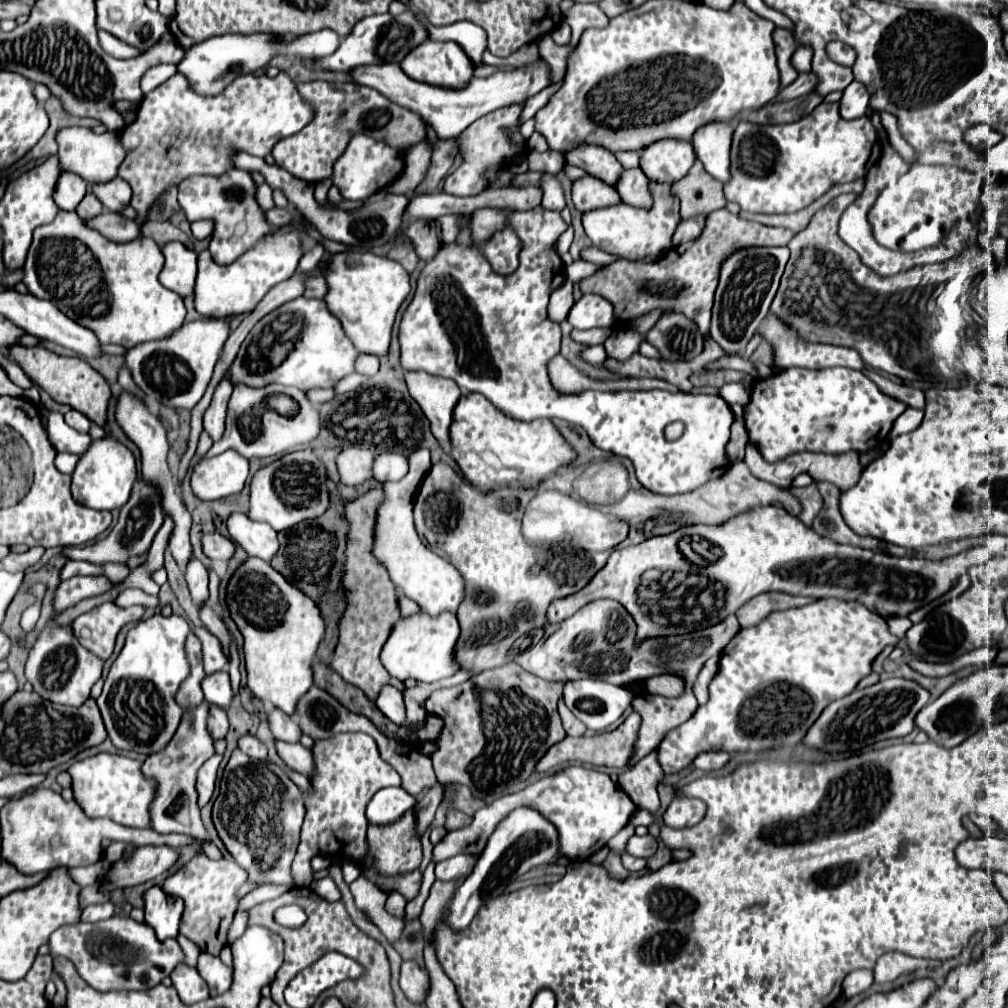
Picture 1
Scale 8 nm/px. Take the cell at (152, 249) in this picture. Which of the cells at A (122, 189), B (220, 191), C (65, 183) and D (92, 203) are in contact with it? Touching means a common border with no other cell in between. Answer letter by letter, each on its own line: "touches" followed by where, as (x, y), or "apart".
A: apart
B: apart
C: touches (67, 210)
D: touches (80, 216)

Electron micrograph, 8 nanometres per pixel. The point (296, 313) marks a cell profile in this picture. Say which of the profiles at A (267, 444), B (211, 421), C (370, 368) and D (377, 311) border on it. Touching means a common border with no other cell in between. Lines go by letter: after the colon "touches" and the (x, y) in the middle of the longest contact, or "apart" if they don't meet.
A: touches (270, 384)
B: touches (229, 380)
C: touches (355, 363)
D: touches (342, 326)

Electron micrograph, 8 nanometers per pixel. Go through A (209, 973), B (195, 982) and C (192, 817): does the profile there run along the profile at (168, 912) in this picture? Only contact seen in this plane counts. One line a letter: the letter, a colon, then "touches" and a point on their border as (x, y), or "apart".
A: apart
B: apart
C: apart

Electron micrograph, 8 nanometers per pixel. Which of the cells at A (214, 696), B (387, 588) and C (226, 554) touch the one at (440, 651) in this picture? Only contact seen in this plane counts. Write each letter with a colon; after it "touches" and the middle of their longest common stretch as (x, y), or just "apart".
A: apart
B: touches (381, 651)
C: apart

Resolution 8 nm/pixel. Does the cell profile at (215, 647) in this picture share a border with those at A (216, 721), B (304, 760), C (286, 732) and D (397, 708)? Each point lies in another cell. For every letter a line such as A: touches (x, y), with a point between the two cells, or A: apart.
A: apart
B: apart
C: apart
D: apart

